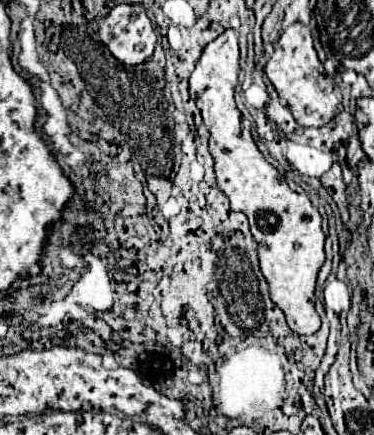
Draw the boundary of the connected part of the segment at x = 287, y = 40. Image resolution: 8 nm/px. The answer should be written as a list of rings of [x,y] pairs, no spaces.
[[[303,23],[289,25],[281,39],[275,43],[275,53],[271,55],[265,75],[273,83],[279,97],[289,105],[295,121],[301,127],[323,127],[327,125],[341,103],[339,87],[335,85],[335,79],[327,75],[323,63],[319,60],[317,51],[313,47],[312,32]]]

